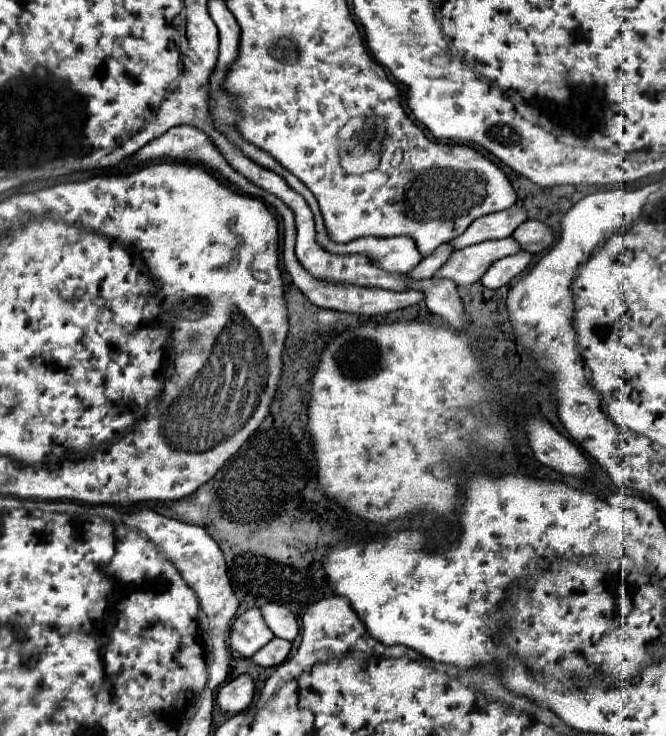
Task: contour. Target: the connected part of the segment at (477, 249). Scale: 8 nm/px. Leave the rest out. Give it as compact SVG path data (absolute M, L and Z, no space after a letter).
M512 238L480 242L476 246L456 250L434 278L448 278L458 286L470 286L484 276L492 262L516 252L520 252L520 244Z

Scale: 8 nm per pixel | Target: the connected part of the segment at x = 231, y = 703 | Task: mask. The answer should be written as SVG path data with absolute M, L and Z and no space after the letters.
M242 674L218 690L216 702L222 712L238 714L250 706L254 698L254 682L248 674Z

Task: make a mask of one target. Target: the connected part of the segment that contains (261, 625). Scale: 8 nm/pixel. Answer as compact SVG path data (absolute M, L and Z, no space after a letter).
M252 608L234 620L234 624L230 628L228 644L242 658L250 658L250 656L254 656L256 650L266 646L272 638L274 638L274 634L266 626L260 608Z

